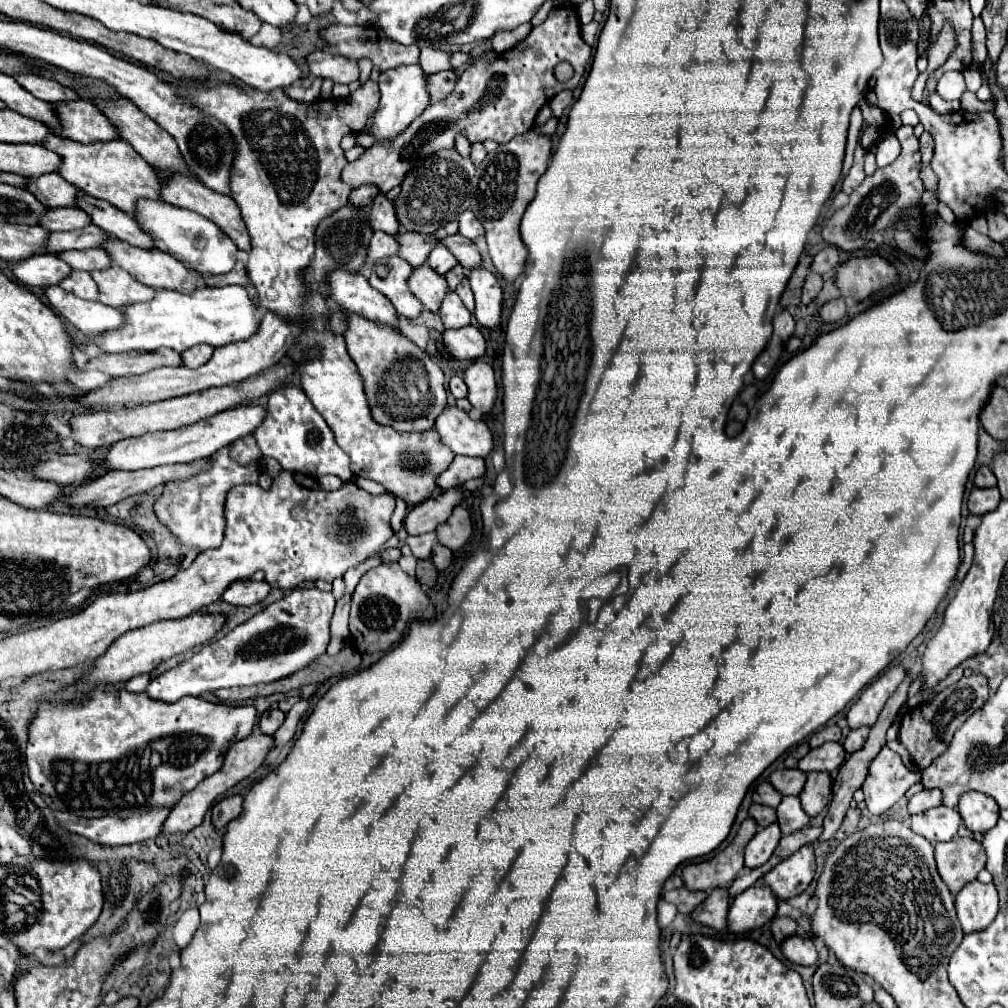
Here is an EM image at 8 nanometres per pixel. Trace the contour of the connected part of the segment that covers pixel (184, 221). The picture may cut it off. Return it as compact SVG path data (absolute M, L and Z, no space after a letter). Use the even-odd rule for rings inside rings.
M138 201L136 219L142 225L142 229L152 233L154 243L160 251L166 251L172 257L180 259L186 267L192 267L200 273L218 275L218 273L230 273L236 263L238 249L234 241L230 241L230 237L222 237L224 235L222 229L198 213L176 209L166 201Z

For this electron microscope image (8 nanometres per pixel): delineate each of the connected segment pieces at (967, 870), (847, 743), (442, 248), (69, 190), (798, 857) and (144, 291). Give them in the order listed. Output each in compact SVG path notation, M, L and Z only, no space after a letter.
M954 837L952 841L936 843L934 857L938 873L952 895L958 895L966 883L974 881L978 871L986 865L982 843L972 837Z
M858 727L858 729L852 729L850 733L848 733L848 737L844 739L844 749L848 751L848 753L854 753L854 751L858 751L862 745L864 745L864 741L866 741L866 737L868 737L868 731L870 731L870 727Z
M438 243L434 247L434 251L430 253L430 257L428 257L428 263L430 263L430 267L434 271L438 271L440 275L444 275L446 271L450 271L450 269L454 269L458 265L458 259L450 253L450 249L446 249L446 245Z
M48 173L42 177L30 179L28 191L32 191L38 201L42 201L46 207L74 207L78 193L82 193L76 185L68 183L58 173Z
M810 845L798 849L798 853L780 861L772 871L768 871L760 883L770 887L778 899L792 899L800 895L816 875L814 851Z
M110 267L104 271L92 271L92 279L100 289L98 301L116 309L124 309L126 305L132 305L132 303L150 301L156 295L152 287L142 285L124 269Z

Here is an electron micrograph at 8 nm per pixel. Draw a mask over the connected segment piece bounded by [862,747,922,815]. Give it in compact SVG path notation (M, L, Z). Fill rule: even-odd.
M882 747L878 757L868 767L868 777L862 785L868 811L872 815L882 815L900 797L904 797L904 793L914 783L920 781L922 781L920 771L910 771L896 751Z

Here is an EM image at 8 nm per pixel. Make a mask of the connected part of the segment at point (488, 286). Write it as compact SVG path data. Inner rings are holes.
M484 267L468 271L470 287L476 297L476 309L474 315L478 323L486 329L496 329L502 321L502 287L496 275L486 271Z

